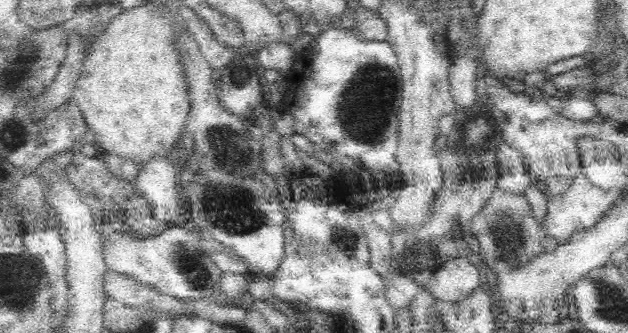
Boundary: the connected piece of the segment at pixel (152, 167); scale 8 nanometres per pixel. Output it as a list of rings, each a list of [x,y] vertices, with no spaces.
[[[156,156],[140,164],[137,178],[132,182],[133,187],[135,187],[134,193],[143,197],[149,203],[151,215],[163,226],[173,224],[177,220],[177,216],[181,216],[184,212],[181,202],[185,198],[179,185],[179,174],[175,172],[175,168],[177,166],[173,164],[172,156]]]

